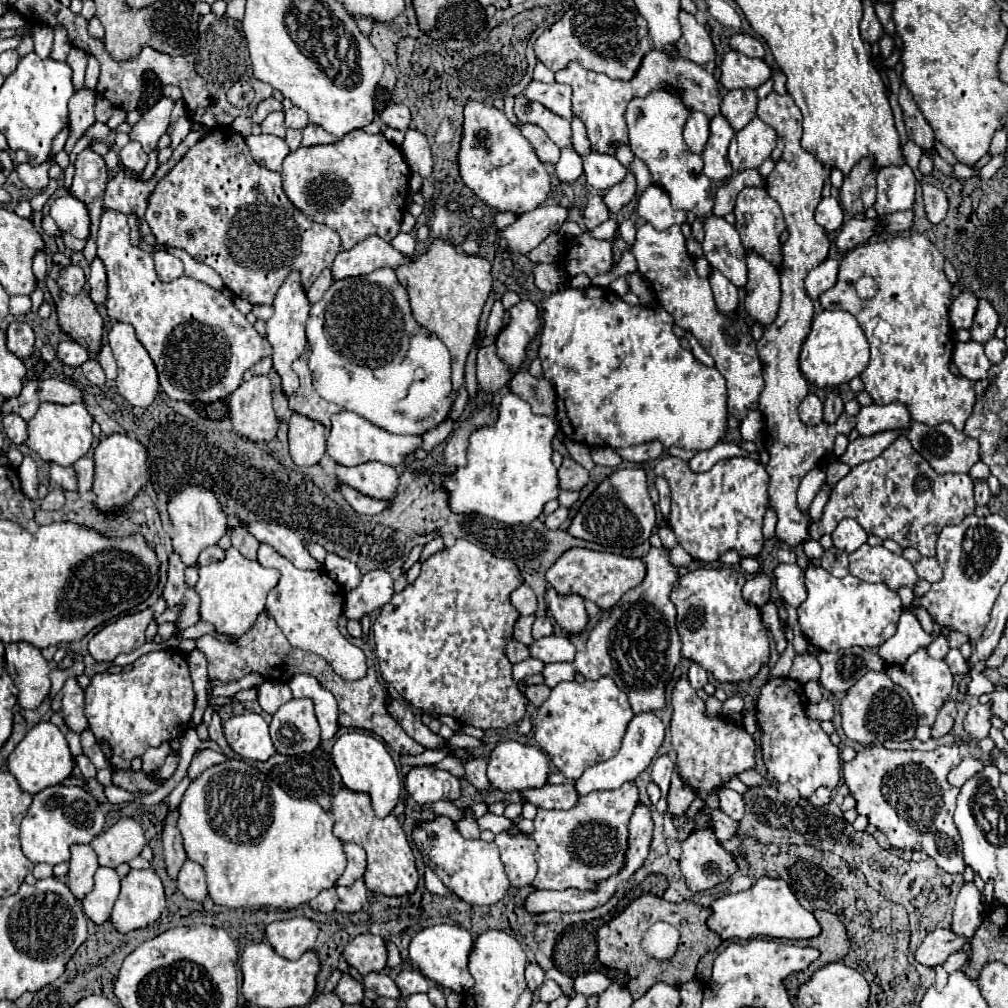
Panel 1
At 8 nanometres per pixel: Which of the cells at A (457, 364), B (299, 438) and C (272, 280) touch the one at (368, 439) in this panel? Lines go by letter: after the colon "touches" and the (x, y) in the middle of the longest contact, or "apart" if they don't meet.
A: apart
B: touches (325, 440)
C: apart

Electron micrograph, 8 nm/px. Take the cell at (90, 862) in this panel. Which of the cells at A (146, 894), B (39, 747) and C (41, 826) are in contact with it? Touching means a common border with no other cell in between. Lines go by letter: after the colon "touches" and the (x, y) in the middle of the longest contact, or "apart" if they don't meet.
A: apart
B: apart
C: touches (72, 846)

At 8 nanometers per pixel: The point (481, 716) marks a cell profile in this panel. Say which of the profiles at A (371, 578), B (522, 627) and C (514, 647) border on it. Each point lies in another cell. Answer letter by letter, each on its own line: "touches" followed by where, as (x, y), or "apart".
A: touches (385, 603)
B: touches (513, 626)
C: touches (506, 655)

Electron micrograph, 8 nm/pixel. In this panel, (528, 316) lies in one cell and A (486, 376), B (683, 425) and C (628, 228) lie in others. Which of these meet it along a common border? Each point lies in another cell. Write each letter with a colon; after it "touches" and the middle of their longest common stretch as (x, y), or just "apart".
A: touches (500, 357)
B: touches (540, 319)
C: apart

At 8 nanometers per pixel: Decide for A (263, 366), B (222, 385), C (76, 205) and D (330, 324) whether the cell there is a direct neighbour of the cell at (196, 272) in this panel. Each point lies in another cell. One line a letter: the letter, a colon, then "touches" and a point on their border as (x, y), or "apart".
A: apart
B: touches (202, 281)
C: apart
D: apart

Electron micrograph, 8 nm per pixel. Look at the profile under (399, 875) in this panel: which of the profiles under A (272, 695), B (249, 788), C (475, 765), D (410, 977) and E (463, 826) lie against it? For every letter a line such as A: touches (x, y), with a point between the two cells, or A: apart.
A: apart
B: touches (332, 828)
C: apart
D: apart
E: apart

